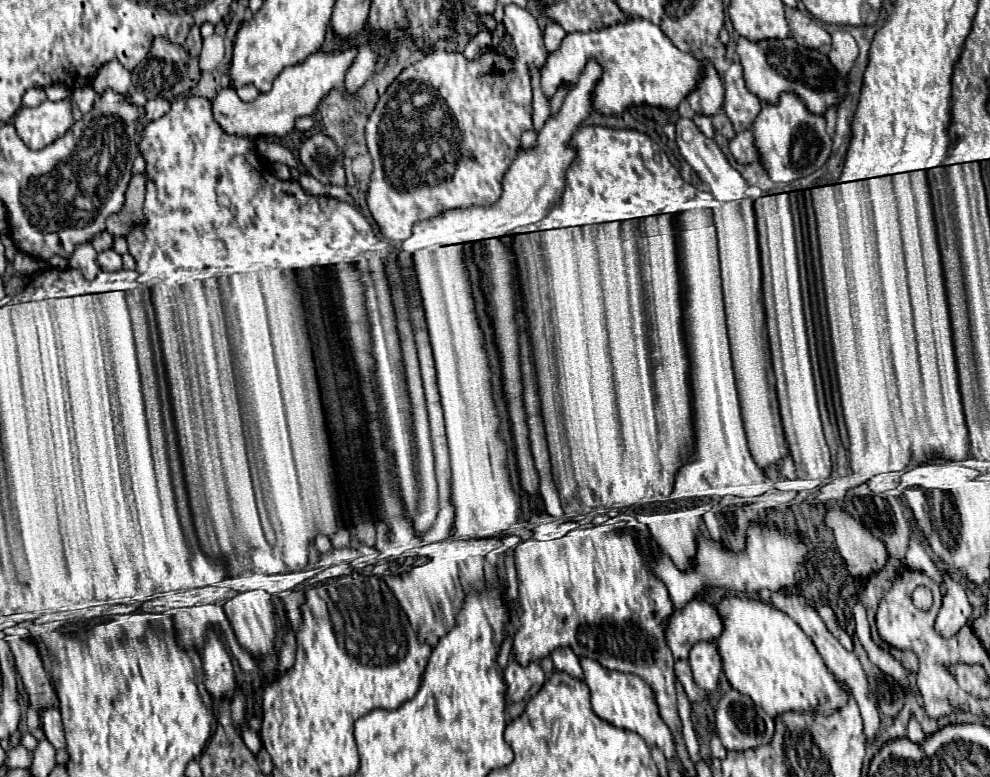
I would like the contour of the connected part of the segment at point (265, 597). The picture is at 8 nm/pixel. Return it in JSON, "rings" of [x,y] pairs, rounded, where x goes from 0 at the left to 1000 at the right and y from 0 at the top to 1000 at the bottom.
{"rings":[[[257,758],[240,763],[226,776],[226,789],[240,828],[255,846],[265,846],[277,833],[277,767],[265,758]]]}

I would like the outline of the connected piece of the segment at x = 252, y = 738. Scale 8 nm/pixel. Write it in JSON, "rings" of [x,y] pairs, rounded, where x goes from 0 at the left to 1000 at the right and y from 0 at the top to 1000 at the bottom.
{"rings":[[[242,936],[242,949],[244,949],[244,954],[248,956],[248,961],[251,961],[255,969],[261,969],[261,967],[265,964],[263,949],[261,949],[257,941],[253,941],[251,936]]]}

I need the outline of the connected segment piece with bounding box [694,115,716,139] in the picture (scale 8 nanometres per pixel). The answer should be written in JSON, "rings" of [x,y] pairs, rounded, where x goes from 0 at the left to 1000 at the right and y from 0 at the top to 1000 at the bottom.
{"rings":[[[703,148],[701,151],[701,158],[703,158],[703,163],[715,176],[715,179],[721,179],[721,161],[719,161],[719,156],[715,153],[715,151],[711,151],[711,148]]]}

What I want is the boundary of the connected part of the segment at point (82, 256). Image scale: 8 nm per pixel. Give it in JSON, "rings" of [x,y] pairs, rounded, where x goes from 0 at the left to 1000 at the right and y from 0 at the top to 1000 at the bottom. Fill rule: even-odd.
{"rings":[[[91,313],[77,315],[75,326],[69,333],[69,344],[79,346],[87,359],[95,359],[97,351],[101,349],[101,341],[97,336],[97,320]]]}

